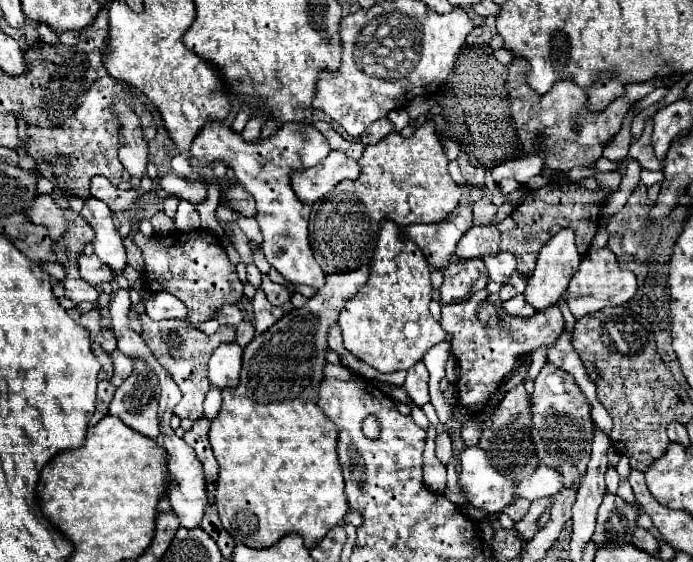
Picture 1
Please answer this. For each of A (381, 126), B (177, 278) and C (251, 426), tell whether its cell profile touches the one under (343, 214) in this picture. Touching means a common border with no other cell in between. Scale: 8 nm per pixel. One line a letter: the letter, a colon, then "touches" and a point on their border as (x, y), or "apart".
A: touches (380, 140)
B: apart
C: touches (348, 270)

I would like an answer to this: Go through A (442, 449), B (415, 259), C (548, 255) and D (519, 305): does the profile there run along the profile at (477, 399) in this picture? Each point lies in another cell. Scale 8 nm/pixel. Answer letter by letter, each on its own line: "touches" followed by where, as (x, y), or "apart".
A: apart
B: touches (441, 327)
C: touches (547, 308)
D: touches (514, 316)

